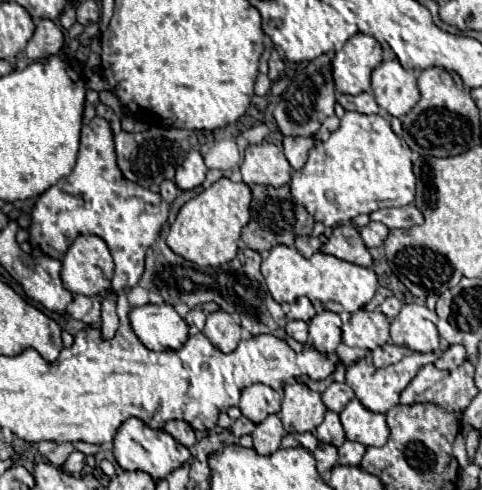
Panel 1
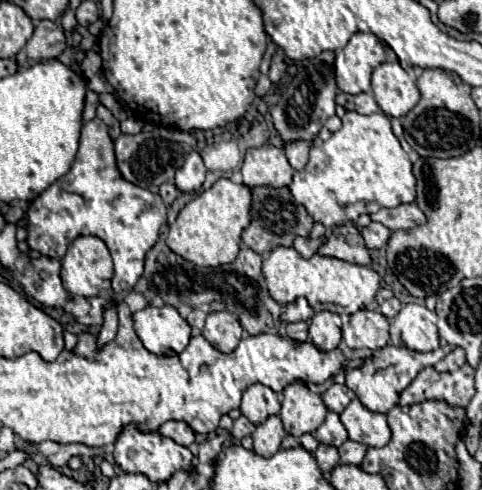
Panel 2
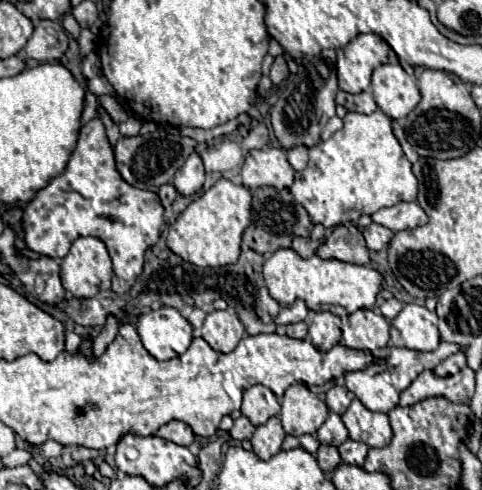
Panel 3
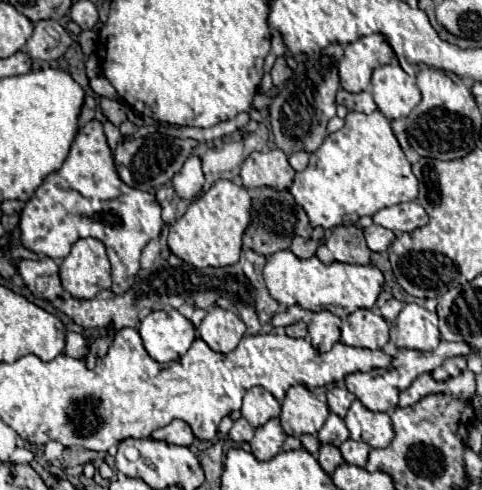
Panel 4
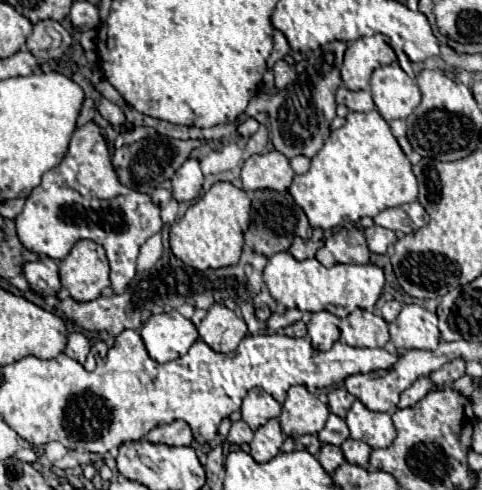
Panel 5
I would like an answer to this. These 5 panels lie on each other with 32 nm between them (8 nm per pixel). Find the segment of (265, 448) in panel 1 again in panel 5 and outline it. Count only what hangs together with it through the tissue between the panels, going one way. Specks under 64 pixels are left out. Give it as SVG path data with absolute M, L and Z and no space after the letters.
M270 420L268 424L260 426L254 432L254 440L250 442L250 456L256 462L268 462L280 452L282 442L284 442L284 434L280 430L280 422Z

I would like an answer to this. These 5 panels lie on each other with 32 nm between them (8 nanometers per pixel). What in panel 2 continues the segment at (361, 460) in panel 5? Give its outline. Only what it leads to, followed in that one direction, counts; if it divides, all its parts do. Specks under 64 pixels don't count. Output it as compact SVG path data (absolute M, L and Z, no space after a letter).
M346 440L338 452L340 452L340 464L354 464L354 466L360 466L364 456L366 456L366 450L368 446L366 444L360 444L360 442L354 442L354 440Z

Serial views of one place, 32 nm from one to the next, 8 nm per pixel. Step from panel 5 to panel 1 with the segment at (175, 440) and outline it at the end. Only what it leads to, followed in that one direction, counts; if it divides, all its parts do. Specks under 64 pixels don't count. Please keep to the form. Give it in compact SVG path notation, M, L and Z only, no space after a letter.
M170 420L170 422L166 422L164 424L164 428L162 428L164 432L168 432L176 442L180 442L182 446L192 446L194 442L196 442L196 436L194 436L194 430L192 430L192 426L188 424L188 422L184 422L184 420Z

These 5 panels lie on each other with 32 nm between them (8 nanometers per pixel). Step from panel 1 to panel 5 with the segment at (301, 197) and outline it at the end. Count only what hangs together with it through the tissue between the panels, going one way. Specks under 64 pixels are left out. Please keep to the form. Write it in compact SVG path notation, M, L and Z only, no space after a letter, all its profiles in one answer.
M348 112L346 124L330 134L322 150L312 158L306 174L294 176L288 190L304 210L310 226L332 230L358 224L364 216L378 216L388 208L408 204L418 198L418 184L412 164L404 156L386 120L376 112Z

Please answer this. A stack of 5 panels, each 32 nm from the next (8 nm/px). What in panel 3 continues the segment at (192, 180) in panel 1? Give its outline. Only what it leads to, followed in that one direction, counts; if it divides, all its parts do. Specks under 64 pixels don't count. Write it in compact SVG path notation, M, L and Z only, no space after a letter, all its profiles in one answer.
M192 152L186 160L186 164L176 172L174 176L174 188L182 196L194 196L202 190L204 184L204 166L196 152Z

